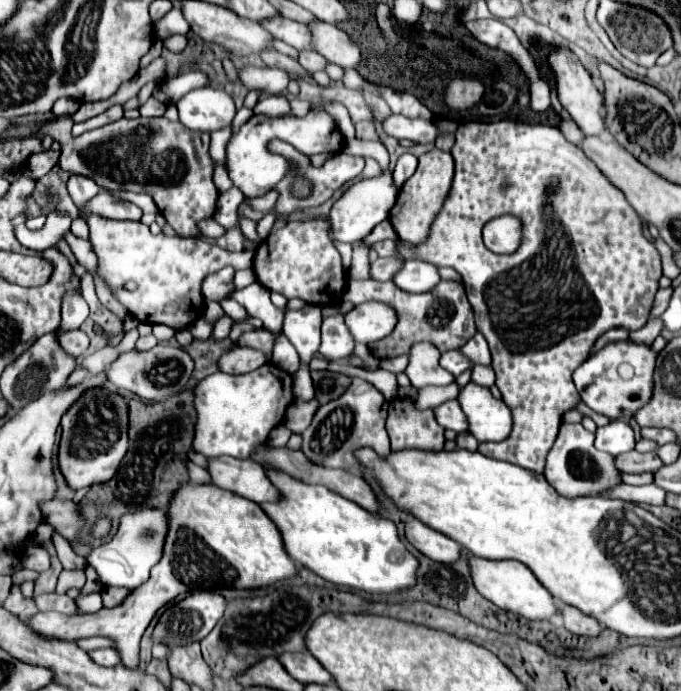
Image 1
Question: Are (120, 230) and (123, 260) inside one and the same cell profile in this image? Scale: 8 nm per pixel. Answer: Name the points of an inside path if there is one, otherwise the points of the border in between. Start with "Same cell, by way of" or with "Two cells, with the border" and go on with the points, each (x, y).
Same cell, by way of (124, 259)

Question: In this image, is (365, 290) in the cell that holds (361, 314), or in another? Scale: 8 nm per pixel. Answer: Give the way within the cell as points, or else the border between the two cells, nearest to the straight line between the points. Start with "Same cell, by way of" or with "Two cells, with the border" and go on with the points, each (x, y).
Two cells, with the border (355, 306), (366, 301), (381, 301), (386, 303), (386, 305), (390, 305), (390, 307), (394, 307), (398, 316), (396, 328), (388, 337), (367, 344)

